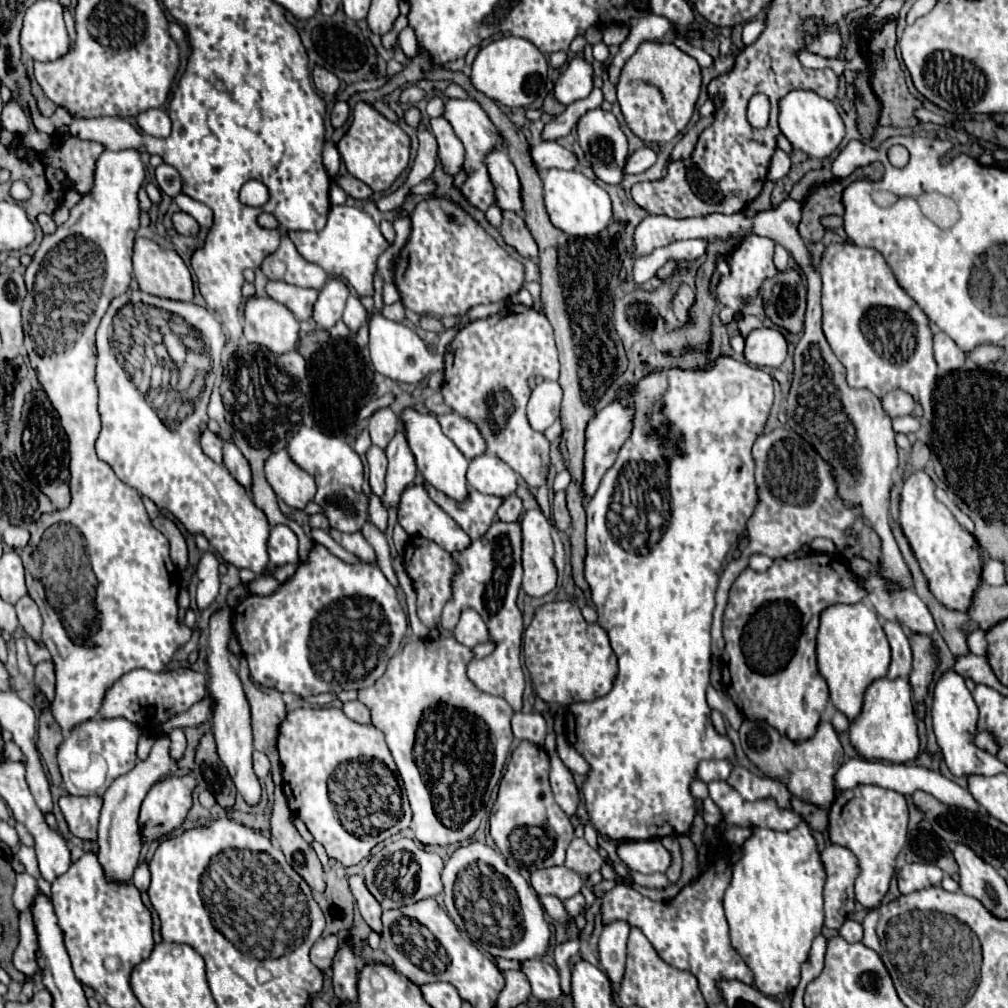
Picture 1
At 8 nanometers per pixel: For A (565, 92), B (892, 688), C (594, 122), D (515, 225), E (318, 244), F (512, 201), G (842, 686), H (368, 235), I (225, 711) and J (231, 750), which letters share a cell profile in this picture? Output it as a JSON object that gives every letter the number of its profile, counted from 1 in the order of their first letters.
{"A":1,"B":2,"C":3,"D":4,"E":5,"F":6,"G":7,"H":5,"I":8,"J":8}

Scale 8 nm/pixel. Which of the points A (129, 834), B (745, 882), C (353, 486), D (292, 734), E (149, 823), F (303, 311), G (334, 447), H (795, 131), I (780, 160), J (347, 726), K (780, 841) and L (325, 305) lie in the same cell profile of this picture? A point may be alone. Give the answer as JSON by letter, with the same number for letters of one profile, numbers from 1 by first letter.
{"A":1,"B":2,"C":3,"D":4,"E":5,"F":6,"G":3,"H":7,"I":8,"J":4,"K":2,"L":9}

